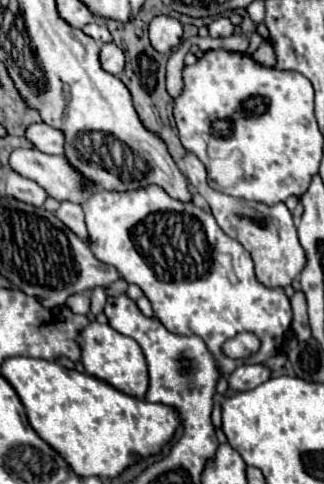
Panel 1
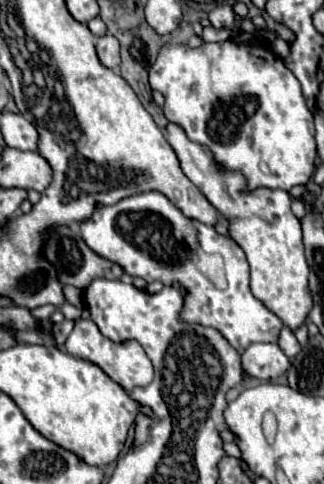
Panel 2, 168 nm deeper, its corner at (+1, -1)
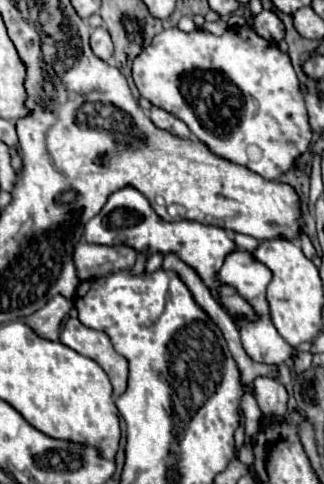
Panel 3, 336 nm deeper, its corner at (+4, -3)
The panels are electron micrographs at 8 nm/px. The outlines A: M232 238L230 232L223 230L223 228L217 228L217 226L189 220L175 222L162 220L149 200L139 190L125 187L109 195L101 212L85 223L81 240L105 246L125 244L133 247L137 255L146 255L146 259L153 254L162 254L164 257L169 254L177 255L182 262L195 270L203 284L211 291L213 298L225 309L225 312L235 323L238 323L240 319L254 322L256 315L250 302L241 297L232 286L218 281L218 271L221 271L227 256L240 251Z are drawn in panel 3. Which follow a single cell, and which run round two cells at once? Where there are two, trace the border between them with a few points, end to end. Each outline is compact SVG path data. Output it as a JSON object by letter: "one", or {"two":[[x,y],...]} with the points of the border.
{"A":"one"}

